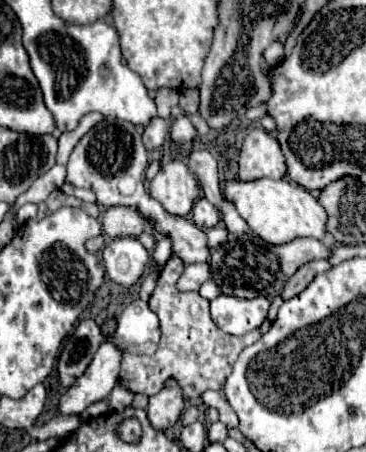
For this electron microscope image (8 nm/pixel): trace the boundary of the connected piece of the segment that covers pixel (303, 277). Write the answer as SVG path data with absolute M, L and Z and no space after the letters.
M323 259L305 263L305 265L303 265L301 269L297 269L297 273L287 281L287 285L285 285L281 297L283 297L283 299L295 297L297 293L301 293L301 291L313 281L313 277L315 277L317 273L323 273L323 271L327 271L329 267L331 267L331 265L329 265L327 261L323 261Z

